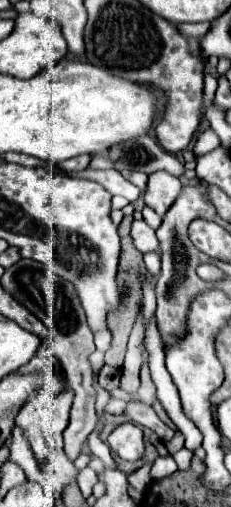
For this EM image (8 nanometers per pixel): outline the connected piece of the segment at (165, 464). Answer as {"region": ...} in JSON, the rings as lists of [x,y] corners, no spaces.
{"region":[[[160,456],[154,460],[152,464],[152,478],[154,480],[160,480],[164,476],[170,476],[172,470],[176,470],[176,462],[172,456]]]}

